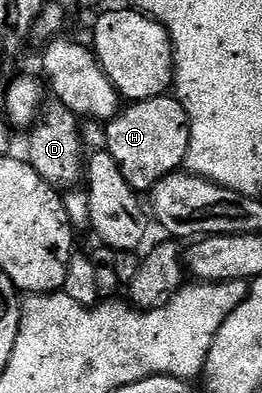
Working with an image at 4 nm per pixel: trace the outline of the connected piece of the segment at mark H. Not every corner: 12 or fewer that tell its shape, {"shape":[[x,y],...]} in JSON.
{"shape":[[175,96],[107,122],[107,151],[135,191],[181,168],[190,118]]}

